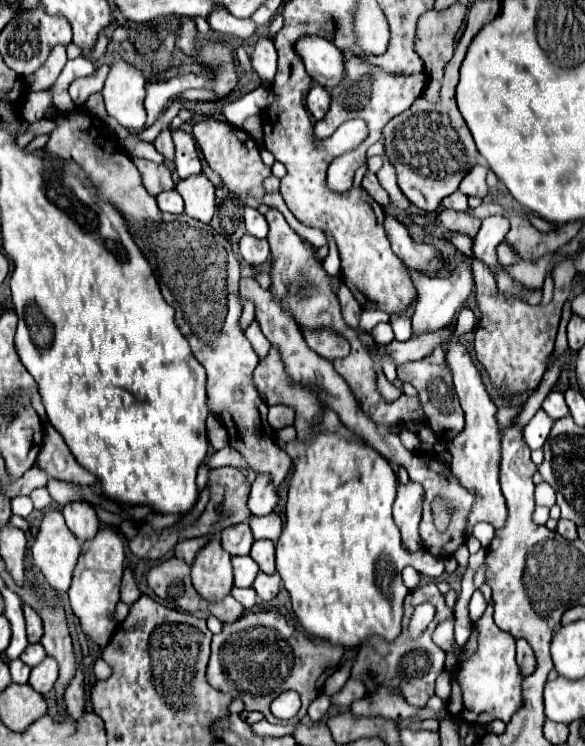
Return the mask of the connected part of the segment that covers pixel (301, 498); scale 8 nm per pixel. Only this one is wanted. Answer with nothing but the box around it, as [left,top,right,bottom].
[275,434,443,650]

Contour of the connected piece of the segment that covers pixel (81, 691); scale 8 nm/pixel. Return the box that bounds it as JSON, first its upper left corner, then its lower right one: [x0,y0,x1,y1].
[65,666,85,722]

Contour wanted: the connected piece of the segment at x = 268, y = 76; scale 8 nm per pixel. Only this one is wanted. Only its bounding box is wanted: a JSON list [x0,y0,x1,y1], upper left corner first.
[251,38,277,86]

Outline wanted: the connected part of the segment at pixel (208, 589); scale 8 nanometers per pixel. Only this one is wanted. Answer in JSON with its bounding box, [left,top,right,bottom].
[191,538,233,602]

